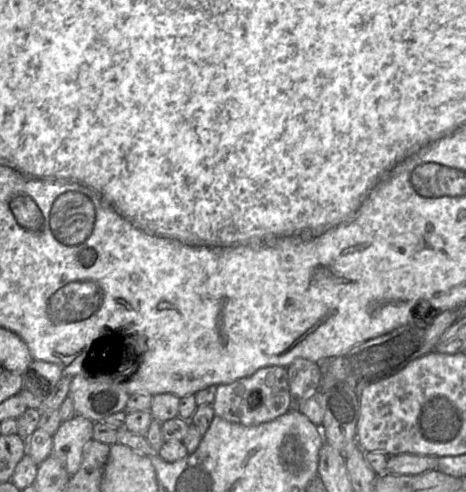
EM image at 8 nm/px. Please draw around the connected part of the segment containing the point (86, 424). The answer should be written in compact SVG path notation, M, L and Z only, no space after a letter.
M81 415L63 421L53 435L52 455L65 467L70 476L80 468L83 452L93 439L94 422Z

